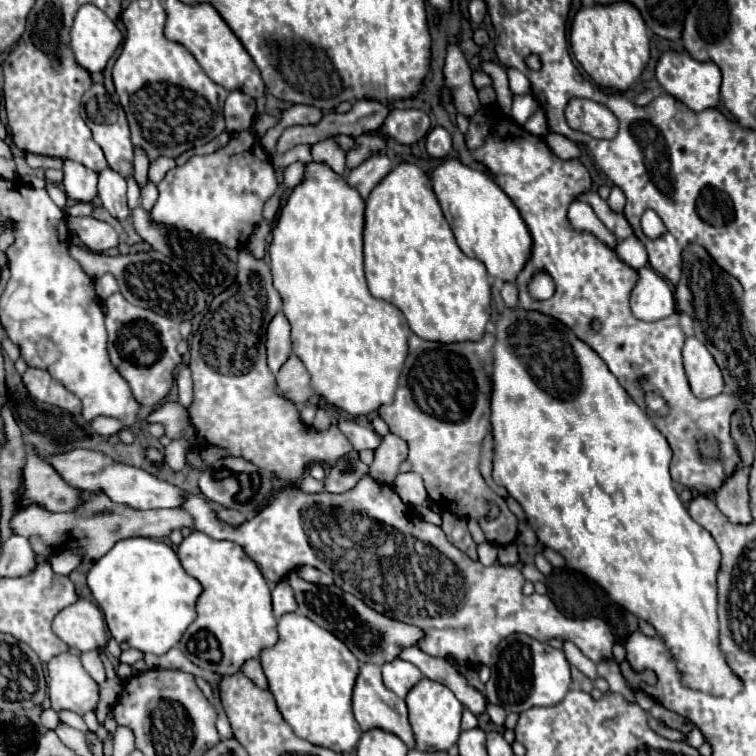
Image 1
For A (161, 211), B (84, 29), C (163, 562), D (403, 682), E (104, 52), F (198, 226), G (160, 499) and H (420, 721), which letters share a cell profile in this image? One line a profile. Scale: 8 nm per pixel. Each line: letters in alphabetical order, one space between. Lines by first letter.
A F
B E
C
D
G
H

